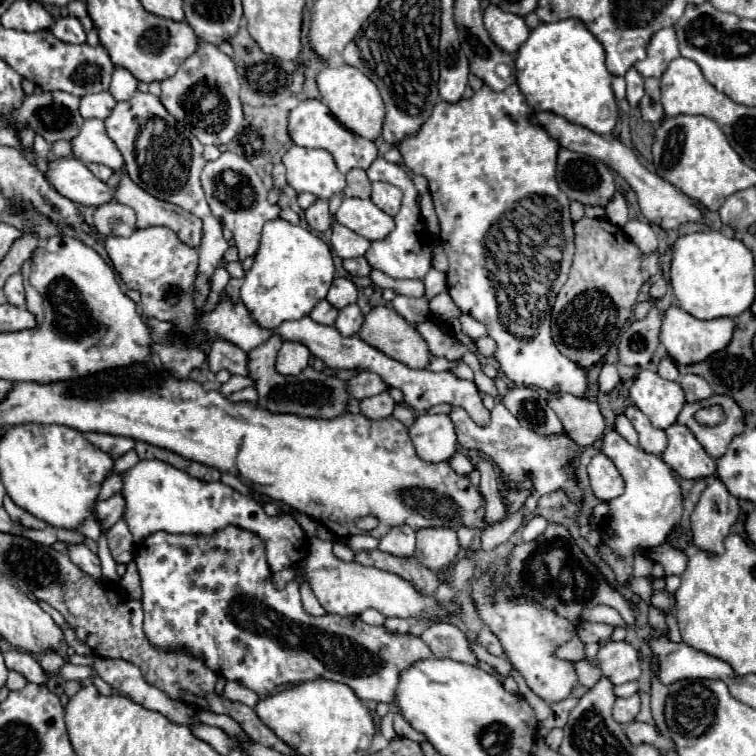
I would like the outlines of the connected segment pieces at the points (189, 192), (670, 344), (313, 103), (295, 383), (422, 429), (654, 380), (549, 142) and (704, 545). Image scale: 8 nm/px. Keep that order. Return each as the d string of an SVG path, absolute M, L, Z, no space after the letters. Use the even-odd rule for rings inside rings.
M139 90L133 94L131 100L117 102L113 112L105 118L105 130L109 138L117 144L125 160L125 170L137 186L141 186L145 192L159 200L181 206L183 210L199 216L207 224L207 236L199 244L199 278L195 294L195 304L197 308L201 308L203 300L209 294L209 278L221 262L225 250L229 248L227 240L221 234L221 222L213 218L199 182L201 168L205 166L203 144L165 110L157 96ZM137 144L145 146L145 150L137 150Z
M669 306L663 314L663 324L659 332L659 340L665 346L667 354L677 362L677 364L695 364L703 362L707 356L723 350L735 330L735 322L731 318L713 318L713 320L697 320L679 306Z
M303 100L295 110L289 114L289 136L297 146L303 148L323 148L333 154L337 168L347 174L351 168L363 168L367 170L371 162L377 158L377 146L371 140L365 140L341 126L329 108L321 100Z
M275 334L249 352L249 376L255 380L255 388L259 392L259 406L271 412L289 412L297 416L311 418L335 418L347 410L347 400L351 398L343 380L333 378L329 374L317 372L313 368L305 368L297 376L281 376L275 370Z
M423 414L417 416L409 428L409 436L417 454L427 462L449 462L457 452L457 438L453 434L453 422L447 414Z
M643 370L629 390L631 402L651 420L655 428L669 428L685 406L685 392L677 382L663 380L657 372Z
M511 84L503 92L483 86L469 100L463 98L455 104L437 102L429 120L413 136L405 136L397 148L405 166L429 182L441 224L441 242L449 258L449 294L463 314L487 326L487 334L497 342L495 358L505 376L519 386L553 390L557 384L561 392L583 396L587 392L585 372L561 356L551 338L553 302L567 280L575 252L569 198L559 190L555 180L561 144L545 128L531 124L533 114L517 84Z
M715 478L715 482L703 490L691 514L693 544L707 552L725 552L723 540L740 512L739 500L727 492L719 478Z

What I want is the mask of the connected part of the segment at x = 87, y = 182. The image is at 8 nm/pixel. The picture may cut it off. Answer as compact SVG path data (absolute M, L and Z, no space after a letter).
M69 156L69 158L49 158L47 160L47 170L45 170L45 178L49 180L49 184L65 198L83 204L83 206L101 206L105 202L113 202L113 190L109 190L109 186L105 182L101 182L99 178L95 178L91 174L91 170L77 158Z

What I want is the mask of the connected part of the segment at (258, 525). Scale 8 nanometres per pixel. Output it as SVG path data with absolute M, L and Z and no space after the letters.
M139 460L135 466L123 472L125 514L135 542L141 542L149 534L159 530L169 534L213 534L229 524L257 534L265 542L267 562L271 572L279 572L287 566L297 566L305 558L305 532L297 520L289 514L267 516L259 502L239 494L223 482L203 482L187 472L173 468L161 460Z

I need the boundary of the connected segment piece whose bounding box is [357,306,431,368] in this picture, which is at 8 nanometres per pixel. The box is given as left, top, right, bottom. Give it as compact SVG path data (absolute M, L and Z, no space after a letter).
M377 306L377 308L373 308L373 310L365 316L363 326L359 328L357 336L359 336L363 342L367 342L369 346L373 346L373 348L381 350L383 354L387 354L389 358L407 364L409 368L427 368L427 362L429 362L429 358L431 358L431 354L429 354L429 350L427 350L427 344L425 344L425 340L417 334L417 330L415 330L405 318L401 318L393 308L389 308L389 306Z

